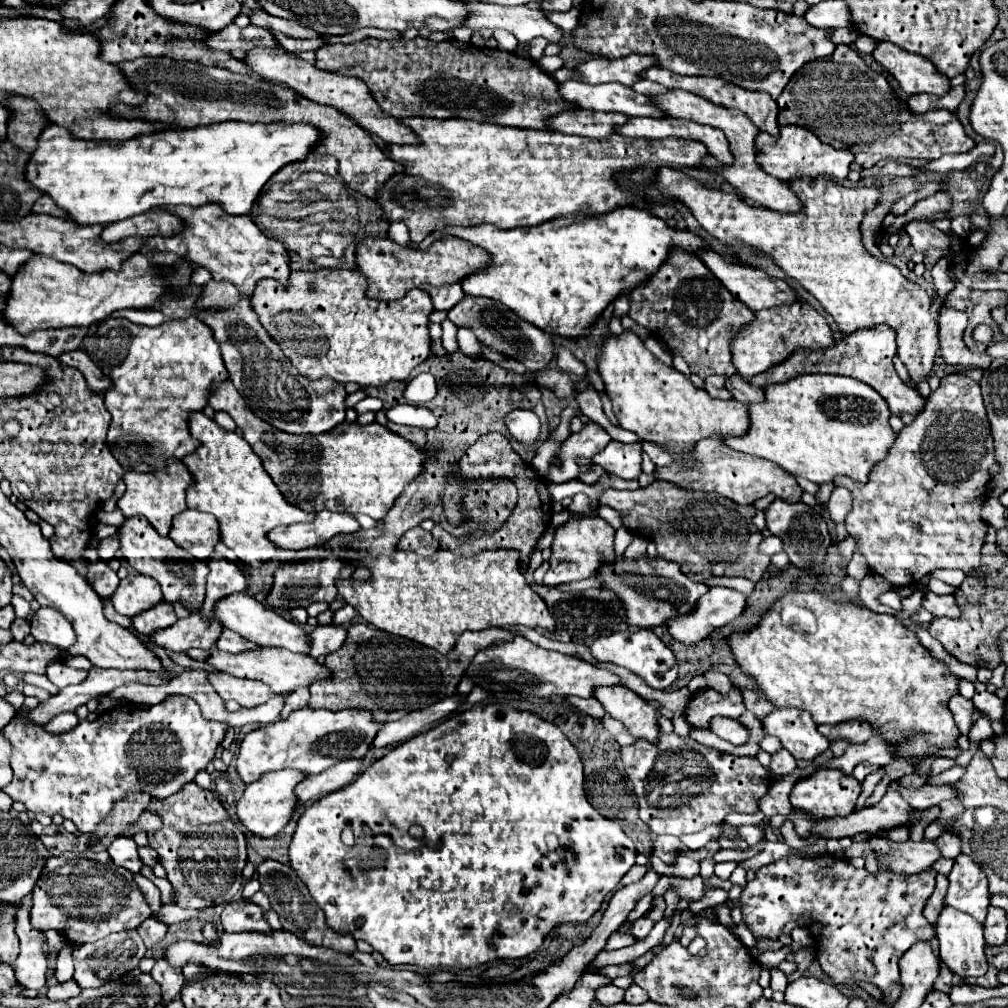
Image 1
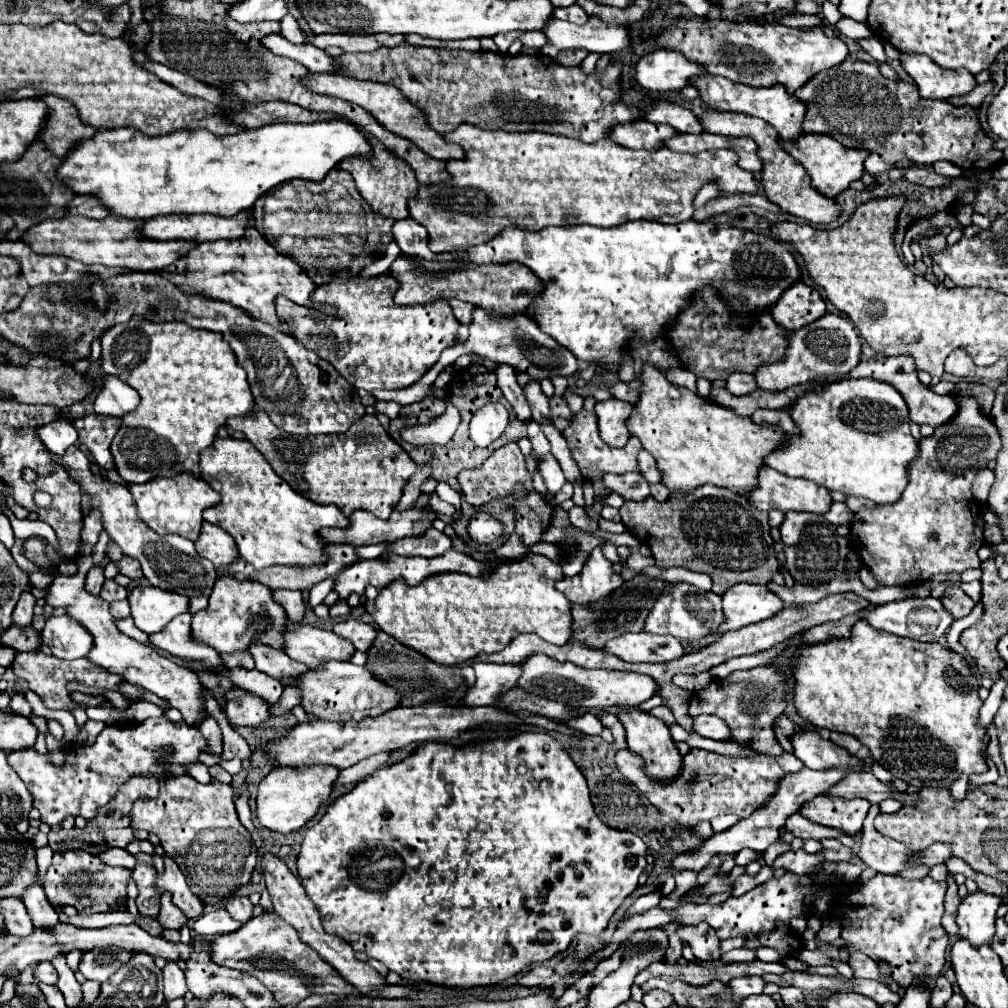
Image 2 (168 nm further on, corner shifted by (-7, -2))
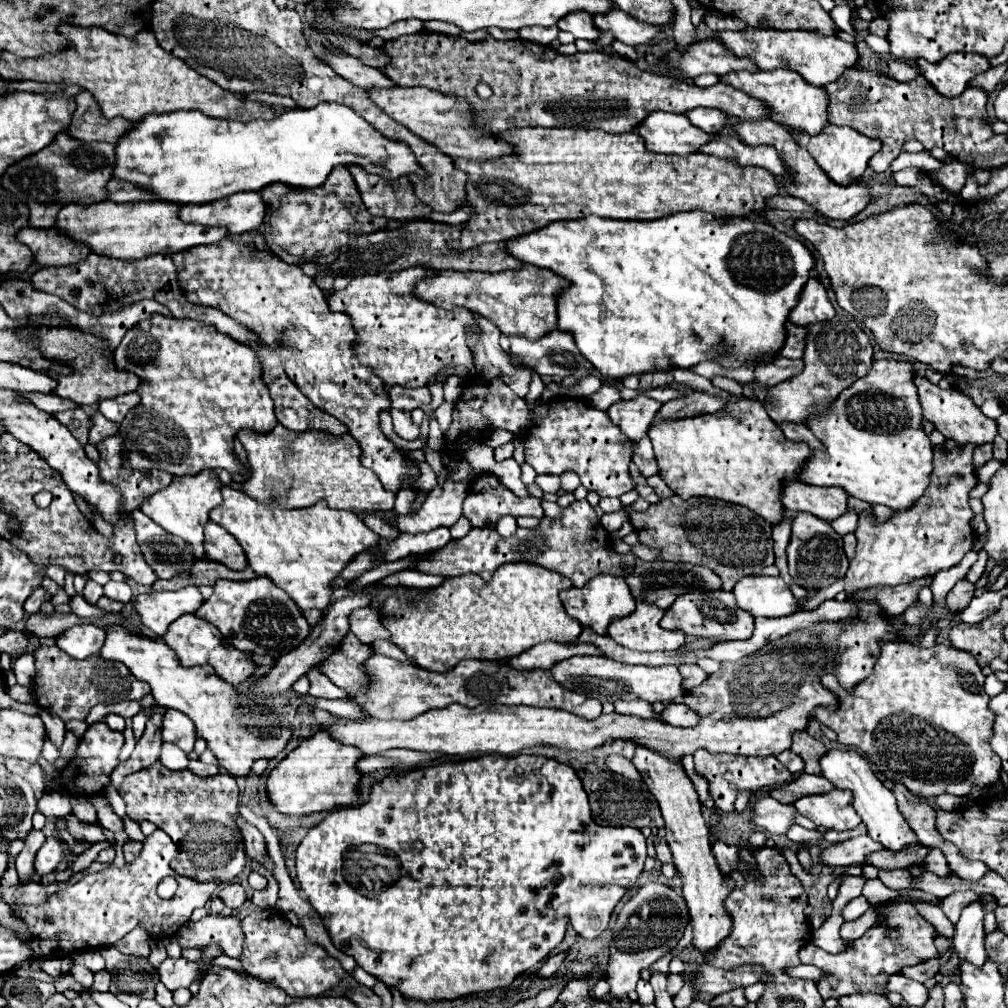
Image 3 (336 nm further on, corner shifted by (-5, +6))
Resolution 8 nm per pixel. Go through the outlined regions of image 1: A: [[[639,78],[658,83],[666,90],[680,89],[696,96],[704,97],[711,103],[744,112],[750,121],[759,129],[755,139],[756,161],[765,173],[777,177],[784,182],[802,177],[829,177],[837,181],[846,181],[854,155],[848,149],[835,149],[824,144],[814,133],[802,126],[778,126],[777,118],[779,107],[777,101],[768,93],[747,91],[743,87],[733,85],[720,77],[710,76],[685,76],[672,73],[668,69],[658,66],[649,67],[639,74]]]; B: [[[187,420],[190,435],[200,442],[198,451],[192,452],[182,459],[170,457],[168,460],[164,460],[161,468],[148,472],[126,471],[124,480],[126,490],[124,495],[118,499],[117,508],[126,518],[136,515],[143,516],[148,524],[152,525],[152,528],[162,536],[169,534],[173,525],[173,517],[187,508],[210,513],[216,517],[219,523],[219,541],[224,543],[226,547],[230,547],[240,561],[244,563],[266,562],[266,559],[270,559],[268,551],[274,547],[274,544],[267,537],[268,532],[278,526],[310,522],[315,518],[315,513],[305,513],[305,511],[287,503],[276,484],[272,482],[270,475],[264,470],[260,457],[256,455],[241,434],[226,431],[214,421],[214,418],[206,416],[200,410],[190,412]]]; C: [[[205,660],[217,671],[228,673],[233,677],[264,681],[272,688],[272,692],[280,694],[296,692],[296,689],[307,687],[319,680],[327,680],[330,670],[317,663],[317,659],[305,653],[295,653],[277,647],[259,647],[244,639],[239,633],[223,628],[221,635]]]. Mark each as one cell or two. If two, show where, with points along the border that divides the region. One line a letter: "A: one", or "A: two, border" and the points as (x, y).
A: two, border (779, 126), (778, 135), (774, 137), (768, 132), (759, 132)
B: two, border (181, 459), (191, 477), (191, 482), (187, 486), (185, 493), (187, 507)
C: two, border (215, 646), (229, 652), (239, 652), (257, 646)

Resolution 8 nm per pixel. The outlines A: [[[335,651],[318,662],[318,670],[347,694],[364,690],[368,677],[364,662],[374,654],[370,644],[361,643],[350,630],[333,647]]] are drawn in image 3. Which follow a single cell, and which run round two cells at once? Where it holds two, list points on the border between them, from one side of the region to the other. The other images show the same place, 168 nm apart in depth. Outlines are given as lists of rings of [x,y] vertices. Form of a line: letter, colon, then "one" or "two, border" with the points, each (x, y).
A: one

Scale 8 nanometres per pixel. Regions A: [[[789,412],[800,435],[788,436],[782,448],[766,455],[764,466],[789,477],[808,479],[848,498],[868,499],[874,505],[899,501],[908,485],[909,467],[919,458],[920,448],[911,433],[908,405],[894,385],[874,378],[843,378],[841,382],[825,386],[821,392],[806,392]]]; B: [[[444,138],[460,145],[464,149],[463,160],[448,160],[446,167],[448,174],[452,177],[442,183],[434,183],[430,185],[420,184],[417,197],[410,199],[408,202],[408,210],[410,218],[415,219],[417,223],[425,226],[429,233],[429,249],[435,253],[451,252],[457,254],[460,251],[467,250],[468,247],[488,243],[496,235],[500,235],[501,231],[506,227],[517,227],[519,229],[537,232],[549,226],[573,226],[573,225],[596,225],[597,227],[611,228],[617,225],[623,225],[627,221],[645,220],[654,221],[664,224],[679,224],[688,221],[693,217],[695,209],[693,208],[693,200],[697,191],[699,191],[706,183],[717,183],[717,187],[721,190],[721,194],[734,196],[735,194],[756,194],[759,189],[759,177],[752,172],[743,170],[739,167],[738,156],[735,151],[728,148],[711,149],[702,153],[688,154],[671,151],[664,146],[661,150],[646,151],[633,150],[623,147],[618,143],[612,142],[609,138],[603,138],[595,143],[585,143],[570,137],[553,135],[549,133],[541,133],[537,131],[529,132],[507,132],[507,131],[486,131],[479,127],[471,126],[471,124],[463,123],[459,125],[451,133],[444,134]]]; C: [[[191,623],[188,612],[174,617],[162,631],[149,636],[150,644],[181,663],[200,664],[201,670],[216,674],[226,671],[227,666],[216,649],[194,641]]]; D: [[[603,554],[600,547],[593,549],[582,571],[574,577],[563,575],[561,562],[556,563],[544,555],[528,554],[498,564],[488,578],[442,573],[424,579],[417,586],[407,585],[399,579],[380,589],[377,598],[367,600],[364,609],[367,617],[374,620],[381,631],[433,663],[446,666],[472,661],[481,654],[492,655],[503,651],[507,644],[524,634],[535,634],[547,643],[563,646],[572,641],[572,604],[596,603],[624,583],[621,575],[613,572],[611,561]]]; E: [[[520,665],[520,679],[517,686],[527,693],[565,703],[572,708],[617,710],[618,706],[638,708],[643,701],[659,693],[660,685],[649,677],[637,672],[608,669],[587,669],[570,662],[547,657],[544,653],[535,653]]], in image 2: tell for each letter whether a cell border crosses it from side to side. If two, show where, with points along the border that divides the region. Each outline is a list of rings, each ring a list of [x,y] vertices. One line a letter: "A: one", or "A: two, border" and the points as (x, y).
A: one
B: one
C: one
D: two, border (565, 577), (560, 579), (555, 584), (555, 587), (571, 604)
E: one

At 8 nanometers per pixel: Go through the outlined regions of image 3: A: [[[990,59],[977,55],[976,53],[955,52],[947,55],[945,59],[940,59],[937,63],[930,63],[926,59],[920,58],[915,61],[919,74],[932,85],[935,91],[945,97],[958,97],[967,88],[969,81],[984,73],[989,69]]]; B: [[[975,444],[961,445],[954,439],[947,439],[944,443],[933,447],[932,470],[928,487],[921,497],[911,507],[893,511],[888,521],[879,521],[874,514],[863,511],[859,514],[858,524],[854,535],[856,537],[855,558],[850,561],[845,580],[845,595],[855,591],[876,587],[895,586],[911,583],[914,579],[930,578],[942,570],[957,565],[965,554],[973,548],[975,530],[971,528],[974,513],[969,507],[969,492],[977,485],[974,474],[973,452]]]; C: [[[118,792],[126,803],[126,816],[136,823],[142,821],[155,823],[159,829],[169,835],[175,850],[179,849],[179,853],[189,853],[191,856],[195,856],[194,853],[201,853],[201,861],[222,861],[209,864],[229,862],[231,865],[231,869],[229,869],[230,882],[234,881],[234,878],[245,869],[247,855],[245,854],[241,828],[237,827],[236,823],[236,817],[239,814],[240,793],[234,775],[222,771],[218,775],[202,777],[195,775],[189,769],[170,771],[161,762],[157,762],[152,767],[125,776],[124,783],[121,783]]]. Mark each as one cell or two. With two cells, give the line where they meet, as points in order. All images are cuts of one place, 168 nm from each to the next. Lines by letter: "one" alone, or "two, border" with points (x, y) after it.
A: one
B: one
C: one

